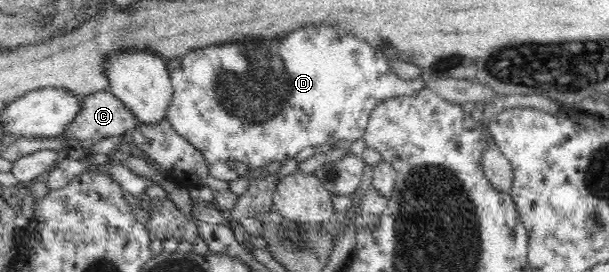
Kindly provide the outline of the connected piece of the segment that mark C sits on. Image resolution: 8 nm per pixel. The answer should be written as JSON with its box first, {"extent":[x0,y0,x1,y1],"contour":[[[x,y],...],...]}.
{"extent":[64,90,137,142],"contour":[[[106,90],[81,98],[80,112],[75,121],[67,125],[64,136],[82,142],[99,141],[105,137],[123,137],[137,125],[137,117],[132,111]]]}

